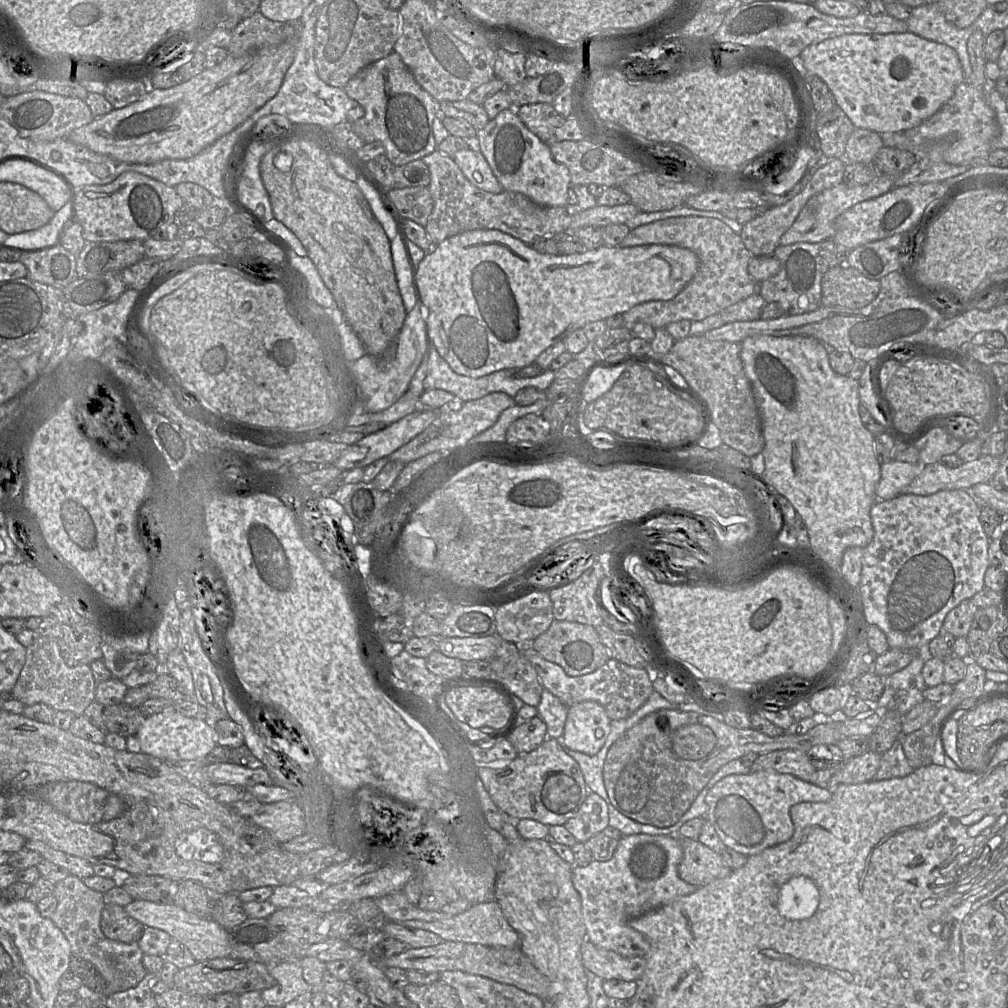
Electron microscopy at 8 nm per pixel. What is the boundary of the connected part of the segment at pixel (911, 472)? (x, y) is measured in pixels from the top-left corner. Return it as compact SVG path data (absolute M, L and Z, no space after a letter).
M891 460L881 464L881 477L876 487L877 500L890 500L903 491L917 477L926 465Z

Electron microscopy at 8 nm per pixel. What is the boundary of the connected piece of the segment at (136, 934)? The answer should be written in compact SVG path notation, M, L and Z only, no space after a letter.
M105 904L101 912L101 930L111 940L123 943L138 941L144 926L129 916L124 907L116 904Z

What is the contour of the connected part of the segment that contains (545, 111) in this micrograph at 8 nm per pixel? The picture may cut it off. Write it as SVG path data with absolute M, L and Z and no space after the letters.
M550 103L527 104L515 108L524 125L545 142L554 140L554 132L566 120Z

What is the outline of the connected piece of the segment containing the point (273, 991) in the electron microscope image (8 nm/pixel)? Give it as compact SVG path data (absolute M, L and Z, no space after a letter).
M284 961L271 965L269 973L276 980L276 985L261 991L262 998L268 1006L284 1007L301 994L310 991L298 961Z

